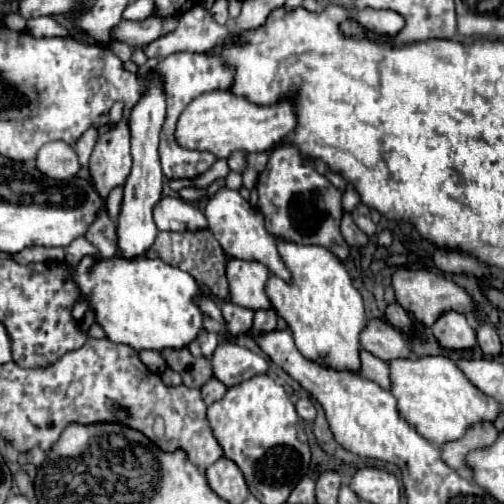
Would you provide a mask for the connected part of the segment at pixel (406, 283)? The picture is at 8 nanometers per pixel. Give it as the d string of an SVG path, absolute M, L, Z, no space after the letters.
M398 269L392 275L392 287L396 291L396 301L404 307L406 313L410 313L420 325L432 327L444 313L456 311L456 313L478 313L476 305L472 303L472 297L456 285L454 281L448 281L446 277L430 271L430 269Z

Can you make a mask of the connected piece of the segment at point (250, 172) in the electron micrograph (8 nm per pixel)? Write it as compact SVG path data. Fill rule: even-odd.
M248 153L248 169L242 173L246 189L252 189L256 185L254 181L264 171L268 157L270 157L270 153L258 153L258 155L256 153Z

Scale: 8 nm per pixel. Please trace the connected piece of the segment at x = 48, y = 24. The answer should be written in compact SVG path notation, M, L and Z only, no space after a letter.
M32 17L28 19L28 33L34 37L66 37L70 36L70 31L54 21L52 17Z

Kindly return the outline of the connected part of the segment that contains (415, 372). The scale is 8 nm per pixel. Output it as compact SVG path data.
M418 357L418 359L396 359L390 361L392 373L392 395L398 399L400 413L408 419L416 431L434 445L458 441L466 431L482 421L496 421L502 413L500 403L494 397L482 393L462 369L448 357Z

